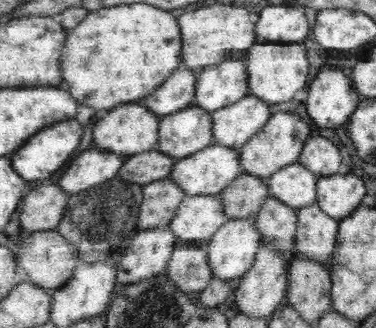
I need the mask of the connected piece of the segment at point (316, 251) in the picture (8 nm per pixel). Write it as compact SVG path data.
M317 201L303 206L296 214L298 221L293 256L327 262L335 250L340 221L321 210Z

